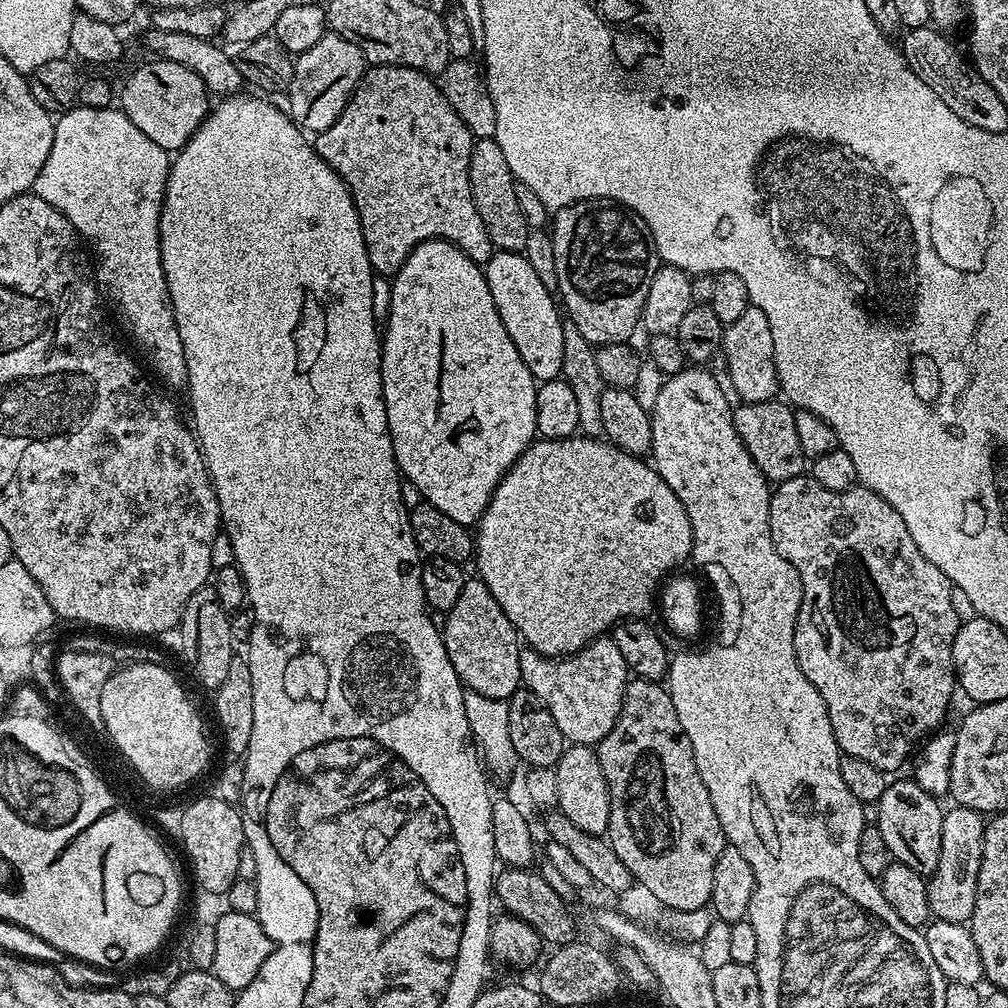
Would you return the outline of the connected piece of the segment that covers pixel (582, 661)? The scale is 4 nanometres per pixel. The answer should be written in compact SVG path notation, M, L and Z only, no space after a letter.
M608 634L591 640L582 650L563 658L544 656L533 648L525 647L520 653L520 675L523 687L538 694L546 710L550 710L565 741L569 745L589 746L599 745L600 740L614 730L630 679L626 658L622 658L622 650L618 650Z

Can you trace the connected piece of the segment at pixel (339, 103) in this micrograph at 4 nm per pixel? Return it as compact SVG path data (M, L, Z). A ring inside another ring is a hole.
M326 34L314 42L310 50L299 53L292 65L292 81L286 93L286 111L296 127L308 134L319 134L334 126L364 79L365 71L366 61L362 50L358 50L354 42L335 34Z

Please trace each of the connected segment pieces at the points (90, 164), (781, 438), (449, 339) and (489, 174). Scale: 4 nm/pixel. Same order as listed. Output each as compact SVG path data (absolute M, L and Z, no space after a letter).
M69 108L55 121L54 142L34 185L34 195L42 202L50 202L72 223L85 241L92 243L100 265L95 265L94 276L99 287L116 303L118 311L128 323L128 332L144 351L152 368L172 388L183 389L188 383L186 354L172 313L172 299L166 286L160 253L160 215L164 205L164 191L170 167L169 153L162 146L150 142L122 110L110 108Z
M773 398L766 402L741 403L739 407L732 414L738 438L742 438L750 458L754 458L758 470L762 470L767 480L779 482L801 475L806 468L806 457L802 442L798 442L798 430L794 427L796 412L793 405L783 399Z
M427 240L419 244L406 262L391 277L392 297L386 323L382 328L380 346L380 373L382 374L382 394L388 419L388 433L392 439L392 449L396 459L396 467L400 475L416 487L421 501L430 506L438 506L442 514L454 518L454 522L475 525L480 515L486 510L494 490L512 463L537 439L536 430L536 390L538 381L526 370L526 362L518 355L514 342L510 342L510 334L506 334L506 326L502 326L502 318L498 314L498 306L494 306L494 298L490 295L490 286L484 277L481 265L475 264L460 248L455 248L449 240Z
M494 138L473 143L468 177L474 206L478 206L478 214L482 214L482 222L486 226L486 234L490 234L493 249L523 252L530 229L514 194L517 179L510 170L510 162L506 162L506 154L502 154L502 146L498 146Z

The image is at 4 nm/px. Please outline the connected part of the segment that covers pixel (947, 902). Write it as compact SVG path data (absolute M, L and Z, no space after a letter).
M949 807L942 818L942 848L938 866L927 877L928 911L937 920L967 925L974 914L978 888L978 866L982 860L982 838L986 820L969 808Z

